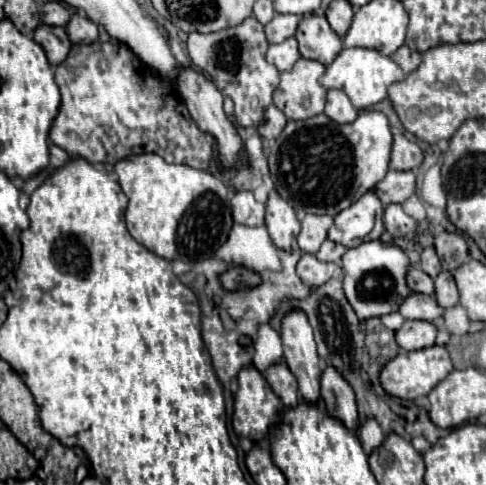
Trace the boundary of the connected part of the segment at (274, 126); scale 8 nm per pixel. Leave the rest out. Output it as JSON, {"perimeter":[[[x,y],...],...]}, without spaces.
{"perimeter":[[[269,106],[269,110],[265,110],[265,122],[257,128],[257,132],[265,138],[265,140],[275,140],[283,128],[287,124],[285,114],[281,114],[281,110],[277,110],[277,106]]]}

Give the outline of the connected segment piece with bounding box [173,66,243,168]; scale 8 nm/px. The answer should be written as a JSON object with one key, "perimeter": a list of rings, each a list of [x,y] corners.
{"perimeter":[[[181,66],[179,74],[175,76],[173,82],[175,82],[181,98],[185,100],[185,104],[187,104],[193,120],[197,122],[197,126],[201,126],[201,130],[205,130],[205,132],[209,132],[209,134],[215,136],[217,146],[219,146],[219,158],[221,158],[221,162],[227,168],[231,168],[235,162],[241,162],[243,160],[243,140],[239,138],[237,128],[233,126],[233,122],[223,112],[223,96],[217,90],[217,86],[203,72],[197,72],[197,70],[185,68],[185,66]]]}

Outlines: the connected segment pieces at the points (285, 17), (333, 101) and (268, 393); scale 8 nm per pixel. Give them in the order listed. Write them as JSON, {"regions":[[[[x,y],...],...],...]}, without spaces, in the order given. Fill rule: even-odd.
{"regions":[[[[275,14],[275,18],[265,26],[269,42],[283,42],[291,36],[295,36],[297,26],[301,22],[301,16],[295,14]]],[[[329,90],[327,92],[327,104],[325,104],[325,114],[333,118],[333,122],[349,124],[357,118],[357,110],[353,108],[351,100],[343,90]]],[[[241,368],[237,374],[237,392],[233,402],[233,430],[253,442],[261,442],[269,426],[281,416],[281,400],[255,368]]]]}

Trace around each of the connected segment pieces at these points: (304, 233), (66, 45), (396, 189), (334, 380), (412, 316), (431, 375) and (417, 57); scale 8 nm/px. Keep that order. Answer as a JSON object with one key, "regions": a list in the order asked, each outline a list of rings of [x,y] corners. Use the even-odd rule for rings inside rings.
{"regions":[[[[307,214],[301,220],[301,232],[297,236],[297,244],[301,252],[315,254],[319,246],[327,240],[327,230],[331,228],[333,218],[331,216],[317,216],[317,214]]],[[[41,24],[35,30],[35,42],[41,44],[51,66],[59,66],[67,58],[69,48],[71,48],[71,40],[65,28],[55,28],[55,26],[45,26],[45,24]]],[[[389,170],[387,176],[375,186],[375,194],[381,198],[383,206],[403,204],[409,196],[415,194],[415,174]]],[[[333,366],[321,372],[321,398],[329,406],[329,414],[337,414],[351,430],[357,428],[357,402],[351,384]]],[[[411,292],[411,296],[405,298],[399,312],[409,320],[429,320],[429,322],[433,322],[445,314],[445,310],[437,304],[435,296],[425,296],[425,294],[417,294],[417,292]]],[[[431,346],[423,350],[413,350],[413,352],[399,352],[383,368],[381,384],[393,396],[399,396],[403,400],[415,400],[415,398],[427,396],[451,370],[453,370],[453,362],[445,346]]],[[[403,44],[403,46],[393,54],[393,60],[405,70],[405,74],[409,74],[409,72],[413,72],[413,70],[419,66],[419,62],[421,62],[421,52],[411,50],[409,46]]]]}

